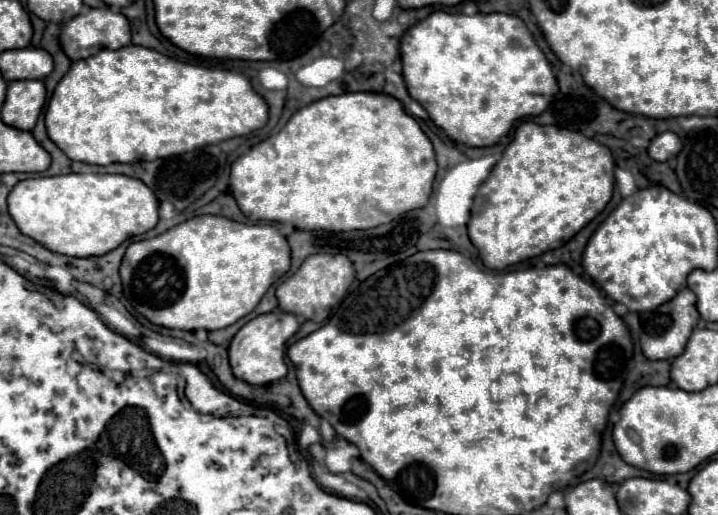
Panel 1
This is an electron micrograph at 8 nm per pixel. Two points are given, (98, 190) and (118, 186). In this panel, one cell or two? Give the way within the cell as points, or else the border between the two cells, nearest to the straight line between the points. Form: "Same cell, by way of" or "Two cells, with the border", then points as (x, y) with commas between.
Same cell, by way of (108, 185)

